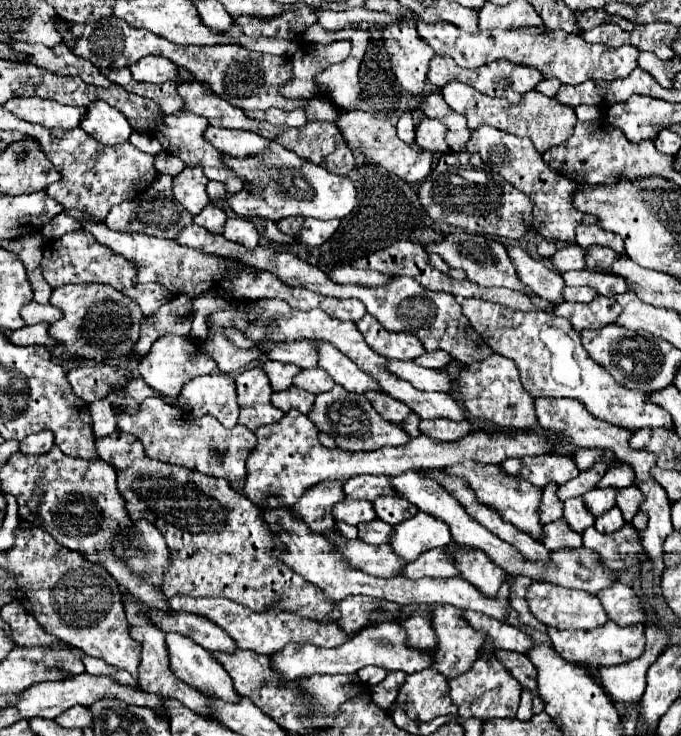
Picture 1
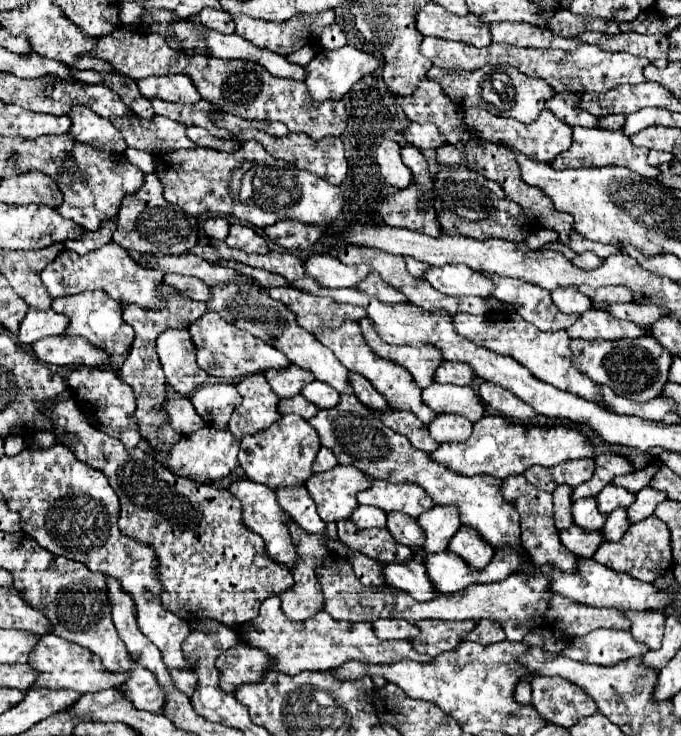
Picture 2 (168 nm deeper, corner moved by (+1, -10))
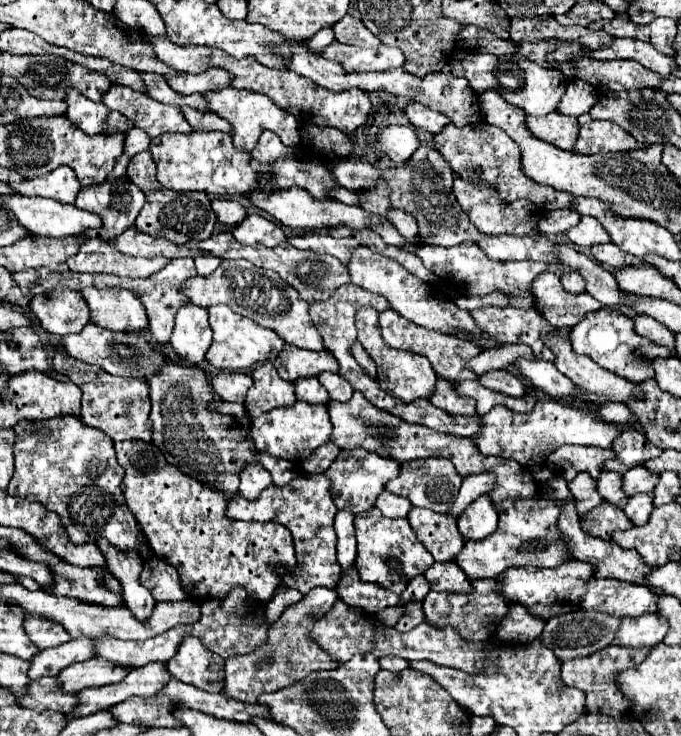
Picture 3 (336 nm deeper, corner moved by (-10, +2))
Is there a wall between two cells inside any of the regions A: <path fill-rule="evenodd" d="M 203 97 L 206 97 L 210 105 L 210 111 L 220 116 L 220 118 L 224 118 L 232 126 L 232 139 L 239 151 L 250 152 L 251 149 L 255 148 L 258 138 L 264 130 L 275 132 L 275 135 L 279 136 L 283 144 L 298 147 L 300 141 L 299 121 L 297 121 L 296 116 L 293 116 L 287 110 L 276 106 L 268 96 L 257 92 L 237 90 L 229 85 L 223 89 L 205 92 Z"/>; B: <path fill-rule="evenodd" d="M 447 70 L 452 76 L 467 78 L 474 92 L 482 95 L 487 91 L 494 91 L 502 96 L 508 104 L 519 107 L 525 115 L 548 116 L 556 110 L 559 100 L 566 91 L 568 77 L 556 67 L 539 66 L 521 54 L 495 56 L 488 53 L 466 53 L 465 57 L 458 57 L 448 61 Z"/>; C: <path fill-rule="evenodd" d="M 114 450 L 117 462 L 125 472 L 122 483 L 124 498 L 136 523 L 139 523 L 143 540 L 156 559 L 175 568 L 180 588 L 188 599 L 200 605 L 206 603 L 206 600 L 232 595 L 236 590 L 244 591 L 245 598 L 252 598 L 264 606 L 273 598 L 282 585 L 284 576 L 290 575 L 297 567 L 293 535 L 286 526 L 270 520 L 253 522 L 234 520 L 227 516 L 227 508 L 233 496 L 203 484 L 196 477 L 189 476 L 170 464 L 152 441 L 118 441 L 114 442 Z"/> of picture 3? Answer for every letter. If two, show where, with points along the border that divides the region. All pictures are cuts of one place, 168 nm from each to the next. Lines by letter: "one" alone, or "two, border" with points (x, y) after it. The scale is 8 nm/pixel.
A: one
B: one
C: one

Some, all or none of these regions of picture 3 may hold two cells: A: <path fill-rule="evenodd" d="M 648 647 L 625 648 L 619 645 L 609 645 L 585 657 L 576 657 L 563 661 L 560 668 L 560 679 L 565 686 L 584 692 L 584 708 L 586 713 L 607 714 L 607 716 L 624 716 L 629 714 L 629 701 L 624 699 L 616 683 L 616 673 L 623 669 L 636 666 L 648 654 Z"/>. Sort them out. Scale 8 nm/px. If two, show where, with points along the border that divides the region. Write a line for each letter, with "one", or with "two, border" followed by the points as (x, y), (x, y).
A: one

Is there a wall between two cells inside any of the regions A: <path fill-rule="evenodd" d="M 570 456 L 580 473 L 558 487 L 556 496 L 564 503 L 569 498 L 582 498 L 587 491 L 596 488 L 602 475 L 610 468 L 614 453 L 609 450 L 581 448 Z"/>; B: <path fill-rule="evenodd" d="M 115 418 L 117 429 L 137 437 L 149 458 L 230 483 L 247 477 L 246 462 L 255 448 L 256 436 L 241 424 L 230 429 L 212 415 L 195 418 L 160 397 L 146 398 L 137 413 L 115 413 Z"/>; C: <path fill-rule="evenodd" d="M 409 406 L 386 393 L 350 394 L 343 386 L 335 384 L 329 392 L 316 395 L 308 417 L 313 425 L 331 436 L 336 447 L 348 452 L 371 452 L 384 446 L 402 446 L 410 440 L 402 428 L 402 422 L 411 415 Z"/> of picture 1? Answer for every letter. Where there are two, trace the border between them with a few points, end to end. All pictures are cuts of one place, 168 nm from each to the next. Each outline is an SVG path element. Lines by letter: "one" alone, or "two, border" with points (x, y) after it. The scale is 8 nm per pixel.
A: two, border (603, 451), (603, 456), (599, 461), (580, 473)
B: one
C: two, border (365, 395), (372, 407), (382, 417), (391, 423), (401, 425)

